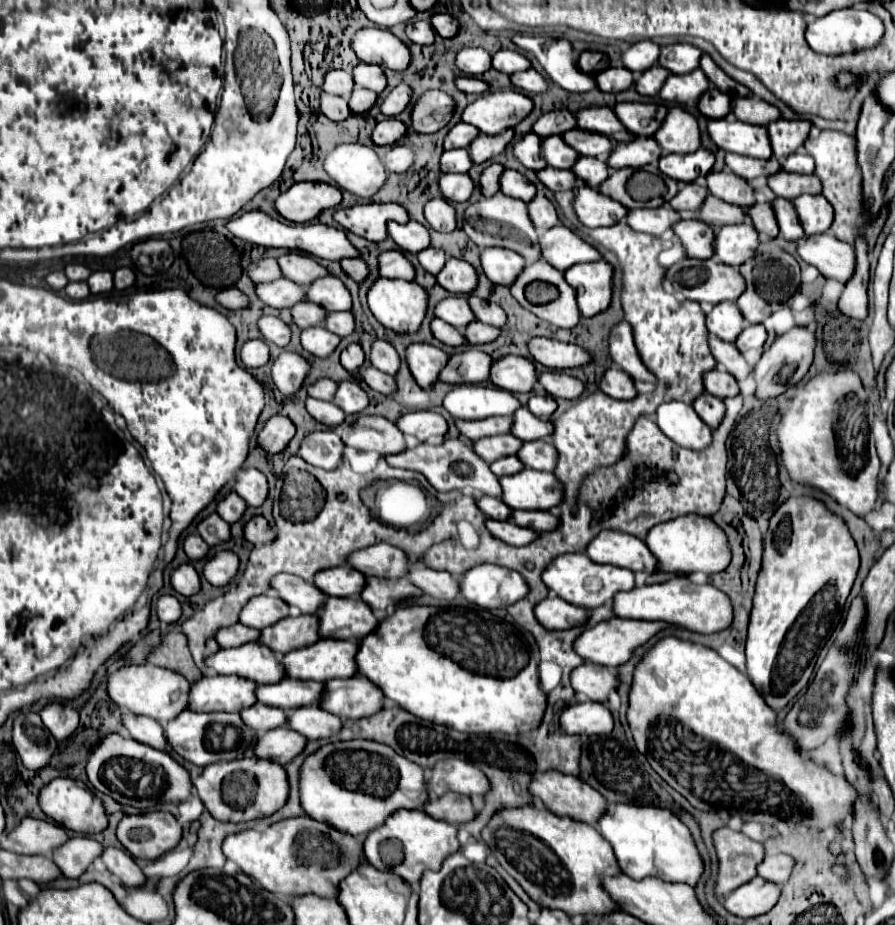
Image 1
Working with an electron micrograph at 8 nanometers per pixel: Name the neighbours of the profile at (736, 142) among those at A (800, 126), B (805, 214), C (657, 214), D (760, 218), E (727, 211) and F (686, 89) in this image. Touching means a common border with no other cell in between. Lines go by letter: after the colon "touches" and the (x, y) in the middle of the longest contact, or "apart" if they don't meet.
A: touches (769, 140)
B: apart
C: apart
D: apart
E: apart
F: apart

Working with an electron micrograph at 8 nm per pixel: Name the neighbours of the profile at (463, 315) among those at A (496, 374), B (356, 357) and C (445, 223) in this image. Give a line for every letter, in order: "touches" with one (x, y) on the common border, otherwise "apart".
A: apart
B: apart
C: apart

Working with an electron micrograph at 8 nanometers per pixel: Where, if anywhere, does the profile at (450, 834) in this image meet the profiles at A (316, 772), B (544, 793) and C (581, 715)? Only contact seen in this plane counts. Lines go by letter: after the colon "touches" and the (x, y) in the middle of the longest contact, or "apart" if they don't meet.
A: touches (389, 816)
B: apart
C: apart

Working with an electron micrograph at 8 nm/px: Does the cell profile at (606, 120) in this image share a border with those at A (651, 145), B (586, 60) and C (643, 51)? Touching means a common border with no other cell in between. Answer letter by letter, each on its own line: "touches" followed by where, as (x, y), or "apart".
A: touches (624, 141)
B: apart
C: apart

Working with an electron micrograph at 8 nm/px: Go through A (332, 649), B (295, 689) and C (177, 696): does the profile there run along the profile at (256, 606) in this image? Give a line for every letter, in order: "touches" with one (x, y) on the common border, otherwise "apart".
A: apart
B: apart
C: apart

